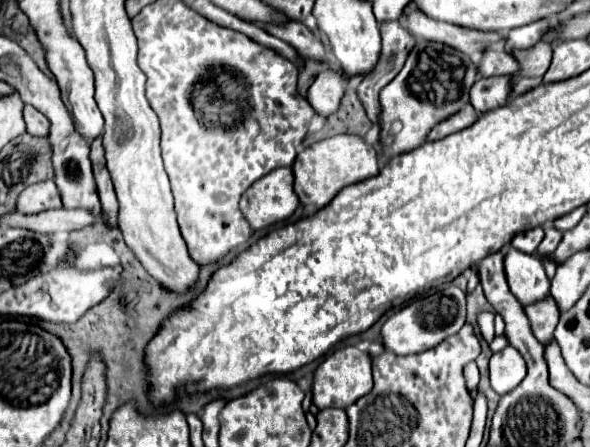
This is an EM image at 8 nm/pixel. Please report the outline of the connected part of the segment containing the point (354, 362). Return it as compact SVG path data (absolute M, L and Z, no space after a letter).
M347 345L331 353L317 369L313 375L313 403L319 409L325 407L341 407L347 409L353 405L359 397L367 395L373 389L373 379L371 379L371 355L365 351L359 351L355 345Z

